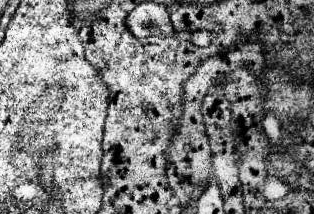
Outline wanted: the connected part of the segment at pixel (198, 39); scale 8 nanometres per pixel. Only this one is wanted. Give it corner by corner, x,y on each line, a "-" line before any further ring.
199,30
193,33
193,43
199,47
208,47
208,45
212,45
212,39
214,39
216,35
212,33
212,31

